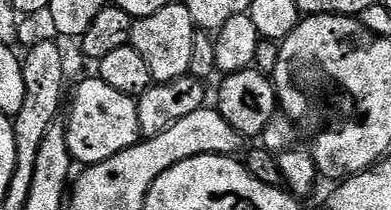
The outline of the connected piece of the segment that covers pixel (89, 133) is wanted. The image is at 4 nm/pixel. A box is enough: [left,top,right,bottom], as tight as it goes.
[66,77,139,165]

